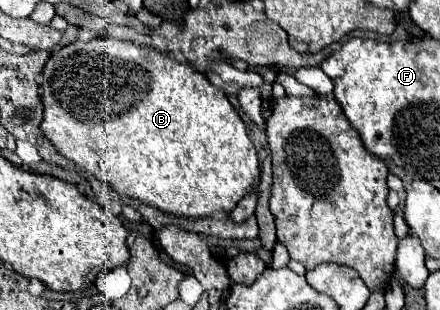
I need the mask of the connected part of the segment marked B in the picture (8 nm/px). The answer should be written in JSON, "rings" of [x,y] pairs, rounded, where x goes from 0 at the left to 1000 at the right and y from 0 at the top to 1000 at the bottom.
{"rings":[[[236,119],[150,145],[105,197],[95,294],[100,390],[91,410],[114,461],[150,513],[245,590],[273,629],[359,668],[373,687],[441,706],[495,681],[523,687],[550,635],[573,623],[591,577],[582,474],[514,300],[427,203],[395,197],[336,145]]]}

